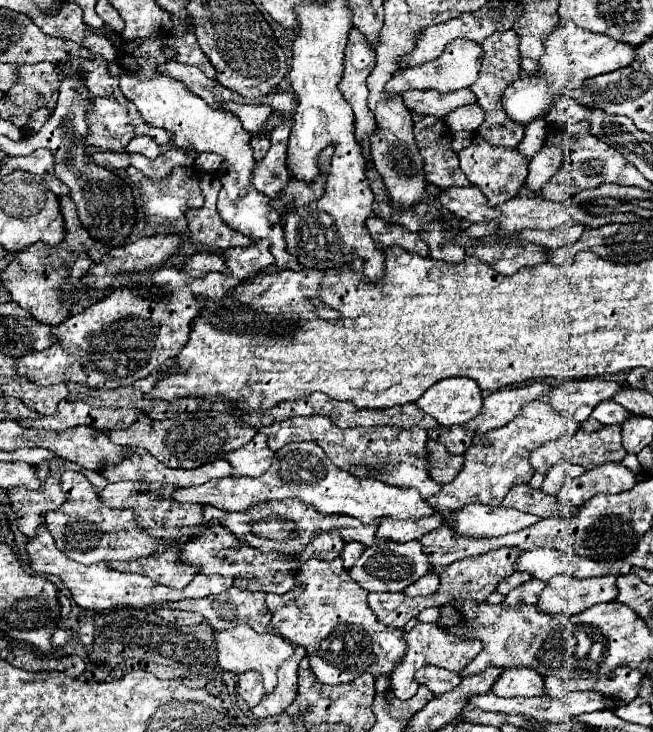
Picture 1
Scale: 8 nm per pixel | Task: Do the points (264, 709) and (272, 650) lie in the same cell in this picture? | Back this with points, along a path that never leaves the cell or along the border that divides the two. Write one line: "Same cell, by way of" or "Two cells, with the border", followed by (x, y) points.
Two cells, with the border (265, 693), (273, 692), (273, 689), (277, 686), (277, 669), (287, 659), (291, 658), (291, 655), (294, 653), (294, 646)

